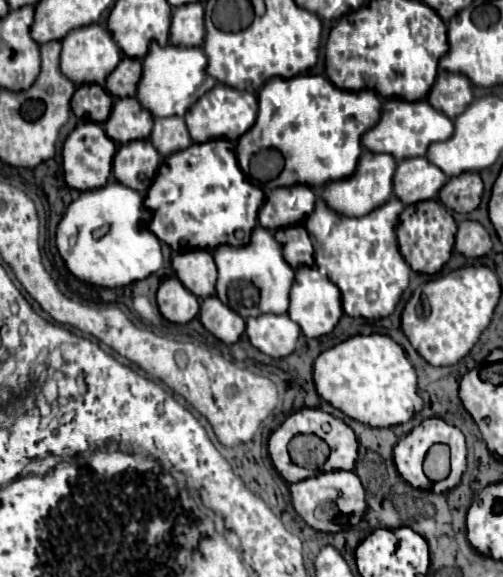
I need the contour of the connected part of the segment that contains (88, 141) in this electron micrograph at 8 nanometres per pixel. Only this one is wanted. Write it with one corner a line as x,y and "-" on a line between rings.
84,121
80,123
66,139
62,149
62,165
64,165
64,181
68,187
78,191
90,191
104,187
112,173
112,157
116,153
114,141
104,133
100,123

